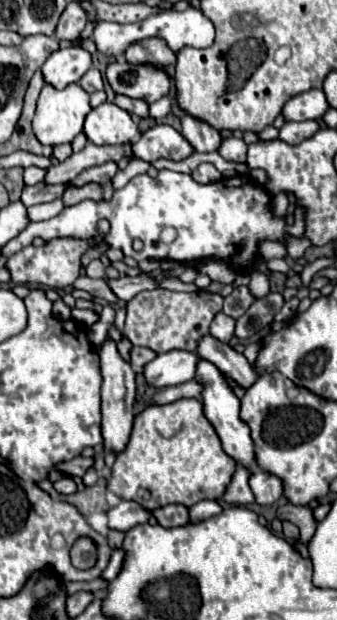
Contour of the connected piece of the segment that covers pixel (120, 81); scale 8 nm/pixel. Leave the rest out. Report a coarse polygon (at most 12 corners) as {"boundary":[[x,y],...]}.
{"boundary":[[126,59],[108,65],[114,93],[154,103],[168,93],[162,69]]}

